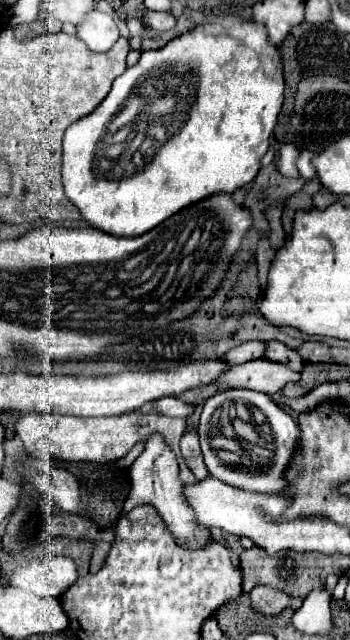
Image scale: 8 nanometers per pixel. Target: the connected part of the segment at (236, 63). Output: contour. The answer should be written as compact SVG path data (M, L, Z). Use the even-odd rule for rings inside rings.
M220 16L216 20L208 20L202 26L196 26L192 32L178 36L176 40L166 44L162 50L142 52L138 64L128 68L122 76L118 76L114 80L112 90L102 100L102 104L88 116L76 120L66 130L64 154L62 154L62 182L64 182L66 196L72 200L72 204L80 210L82 218L90 226L94 226L102 232L108 232L112 236L124 236L124 238L140 236L140 234L152 230L154 226L158 226L160 222L164 222L168 216L182 210L184 206L188 206L200 198L206 198L208 194L214 194L216 190L238 190L240 186L246 186L248 182L252 182L260 170L262 156L270 148L270 136L272 136L272 128L276 126L278 112L282 108L282 100L284 100L282 62L280 62L280 54L278 54L276 46L272 46L268 42L268 36L264 34L264 26L254 24L250 20L240 20L234 16ZM112 122L120 122L122 126L118 126L118 130L114 130L110 134Z

